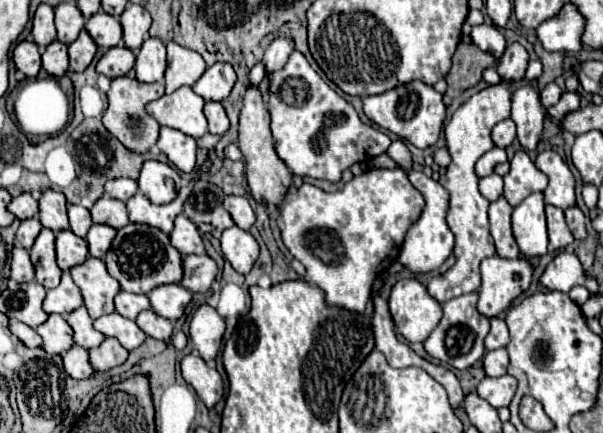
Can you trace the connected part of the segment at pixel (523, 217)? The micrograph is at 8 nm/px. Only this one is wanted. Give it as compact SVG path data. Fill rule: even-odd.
M533 193L513 209L513 235L525 259L547 253L547 227L543 211L543 195Z

